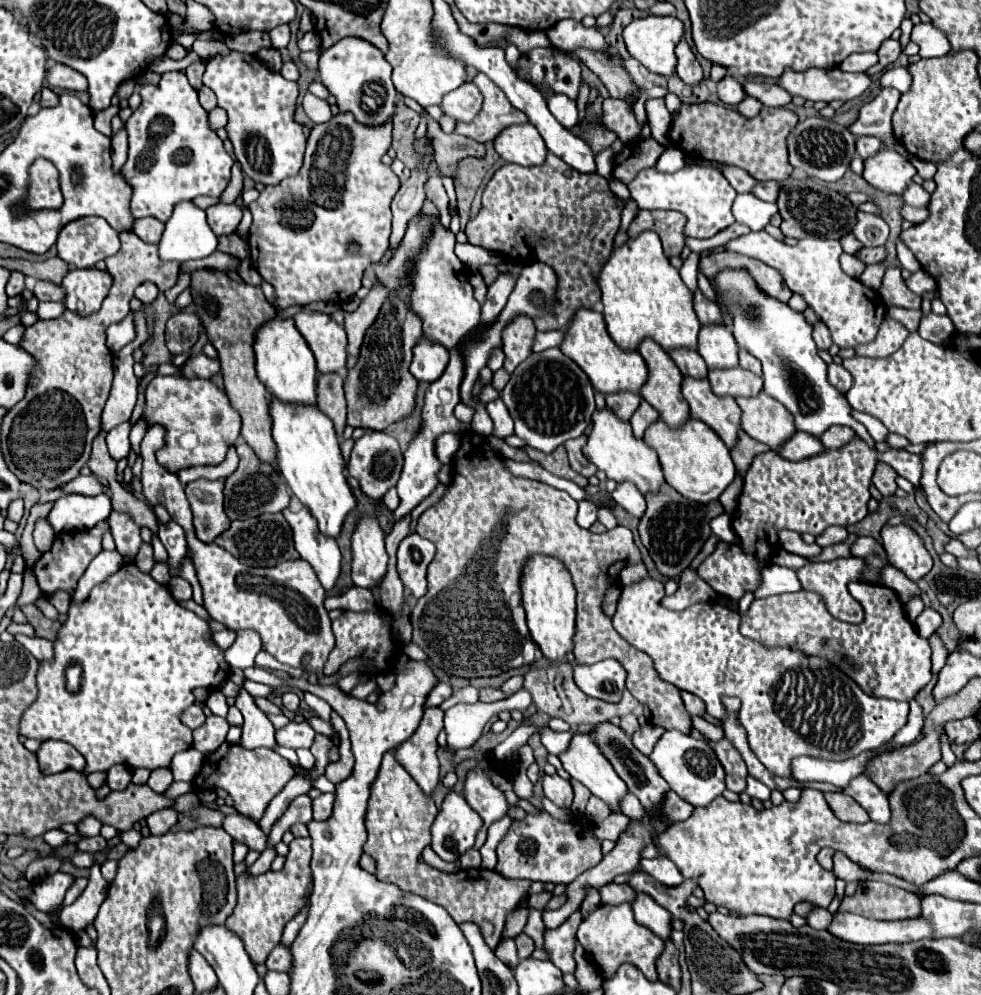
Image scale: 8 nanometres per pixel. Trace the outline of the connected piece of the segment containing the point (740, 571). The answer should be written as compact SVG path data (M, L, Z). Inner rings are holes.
M860 437L844 449L824 451L820 455L792 462L774 451L766 451L754 457L744 477L744 489L738 499L738 509L732 513L732 529L738 535L738 543L718 541L716 549L696 569L698 575L720 595L734 601L744 593L756 591L762 581L762 569L770 563L774 547L778 547L778 533L784 529L796 533L812 533L818 537L832 525L854 525L868 513L870 483L876 461L888 461L902 477L920 483L922 457L908 451L872 451Z

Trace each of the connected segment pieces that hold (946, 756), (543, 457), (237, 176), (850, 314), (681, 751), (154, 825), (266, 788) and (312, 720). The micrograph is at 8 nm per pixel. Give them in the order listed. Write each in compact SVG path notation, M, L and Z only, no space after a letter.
M938 726L938 731L940 733L940 744L941 744L941 753L942 753L942 761L948 766L953 766L957 761L958 758L952 752L950 748L950 743L948 741L948 737L944 731L944 726Z
M524 445L522 451L528 453L528 457L530 457L532 461L540 463L546 471L550 471L550 473L554 473L554 475L558 475L558 477L564 477L564 479L568 479L568 481L574 481L574 483L580 487L586 487L589 484L586 477L582 477L582 475L578 475L576 471L570 469L570 463L568 463L568 459L566 459L564 447L556 449L556 453L550 453L550 455L540 453L538 449L532 449L530 445Z
M235 161L231 169L231 180L226 190L221 194L220 201L223 203L234 203L243 189L243 173L241 165Z
M762 229L762 231L750 231L746 235L728 241L724 245L724 251L754 257L778 269L784 275L786 285L794 293L800 293L806 299L806 303L818 313L818 317L828 325L832 341L838 347L866 345L875 339L886 312L886 305L878 291L862 285L858 279L842 271L838 261L838 257L842 255L842 247L838 241L802 239L794 247L790 247L782 241L776 241L772 235L768 235Z
M670 729L656 743L656 749L652 751L650 759L656 763L656 767L660 769L660 775L668 781L670 789L676 791L684 801L688 801L694 807L710 805L718 795L726 791L724 767L706 739L692 739L682 731Z
M160 809L146 817L146 825L152 835L164 835L178 823L178 813L174 809Z
M224 741L216 751L204 757L204 765L196 779L192 781L194 791L216 791L224 789L234 799L234 807L252 819L260 819L268 807L268 801L294 777L294 767L288 759L280 757L272 749L244 749L242 745L230 745Z
M310 717L306 721L316 731L316 733L326 735L327 737L330 737L331 739L333 739L334 730L329 723L323 721L318 717Z

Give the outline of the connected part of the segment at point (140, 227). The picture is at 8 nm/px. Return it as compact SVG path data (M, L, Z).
M152 217L136 219L134 233L140 235L140 239L144 239L146 243L158 243L164 233L164 223L158 219L152 219Z

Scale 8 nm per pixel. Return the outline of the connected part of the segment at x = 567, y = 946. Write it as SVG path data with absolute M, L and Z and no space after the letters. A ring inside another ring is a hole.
M574 911L560 927L544 931L544 949L548 953L548 959L562 973L576 971L574 947L576 947L576 929L578 929L580 921L582 921L582 913Z

